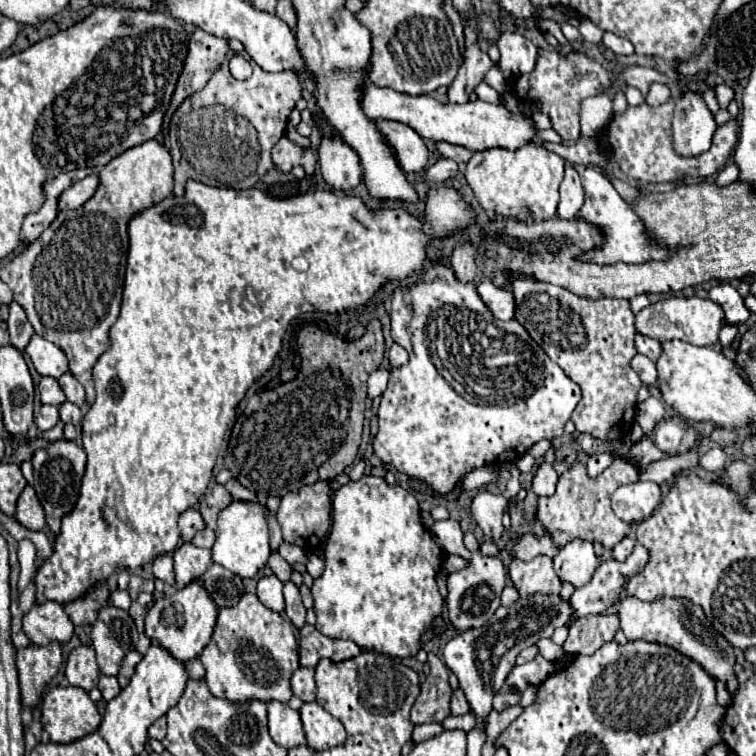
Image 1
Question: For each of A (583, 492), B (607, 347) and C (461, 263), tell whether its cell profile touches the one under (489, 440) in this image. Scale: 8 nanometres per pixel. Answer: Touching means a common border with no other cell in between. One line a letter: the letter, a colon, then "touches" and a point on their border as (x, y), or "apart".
A: apart
B: touches (554, 363)
C: touches (456, 275)

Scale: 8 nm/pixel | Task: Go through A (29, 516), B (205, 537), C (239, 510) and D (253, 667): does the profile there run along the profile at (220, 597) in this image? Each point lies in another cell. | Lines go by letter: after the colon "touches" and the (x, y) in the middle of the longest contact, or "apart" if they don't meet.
A: apart
B: apart
C: touches (229, 570)
D: touches (232, 605)

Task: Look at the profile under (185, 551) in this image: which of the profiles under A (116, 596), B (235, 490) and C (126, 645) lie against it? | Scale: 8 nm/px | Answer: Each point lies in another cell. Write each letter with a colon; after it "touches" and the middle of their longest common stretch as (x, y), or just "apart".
A: apart
B: apart
C: apart

